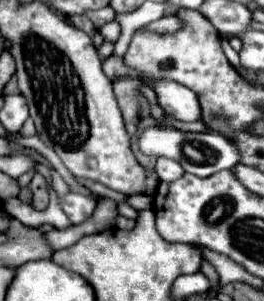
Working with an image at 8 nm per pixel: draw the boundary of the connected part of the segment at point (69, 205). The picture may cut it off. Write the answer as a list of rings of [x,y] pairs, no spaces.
[[[67,193],[59,201],[61,201],[61,209],[67,213],[67,217],[73,225],[87,221],[91,217],[95,205],[97,205],[93,199],[85,197],[85,195],[75,195],[75,193]]]

